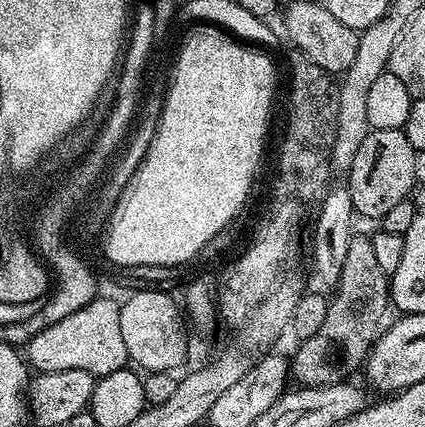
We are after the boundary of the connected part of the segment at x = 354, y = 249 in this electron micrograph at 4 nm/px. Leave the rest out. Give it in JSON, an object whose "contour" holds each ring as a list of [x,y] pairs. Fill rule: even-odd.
{"contour":[[[354,234],[347,249],[347,262],[343,274],[331,296],[327,319],[319,334],[300,341],[297,353],[291,356],[291,376],[298,385],[306,388],[344,384],[353,371],[364,365],[373,342],[386,323],[385,311],[390,311],[390,277],[375,258],[375,246],[368,235]]]}

